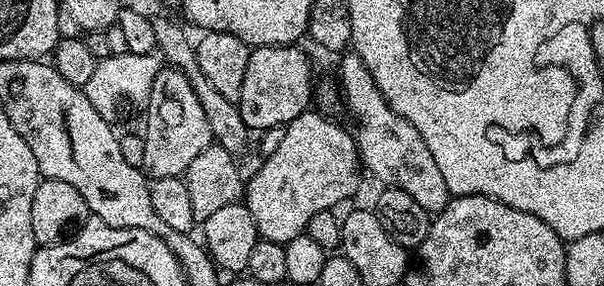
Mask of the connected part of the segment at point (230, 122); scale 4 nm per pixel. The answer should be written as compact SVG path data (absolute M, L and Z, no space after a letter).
M152 18L154 26L154 40L156 41L159 53L167 65L182 71L190 80L190 88L194 88L194 96L198 96L198 104L202 104L202 112L206 112L206 124L210 124L210 132L215 145L226 148L233 156L240 156L244 150L244 145L248 142L250 131L246 124L242 124L242 116L238 112L236 103L226 100L226 96L211 86L210 80L202 76L202 68L198 68L198 56L193 39L188 39L188 34L176 22L171 22L168 18Z

